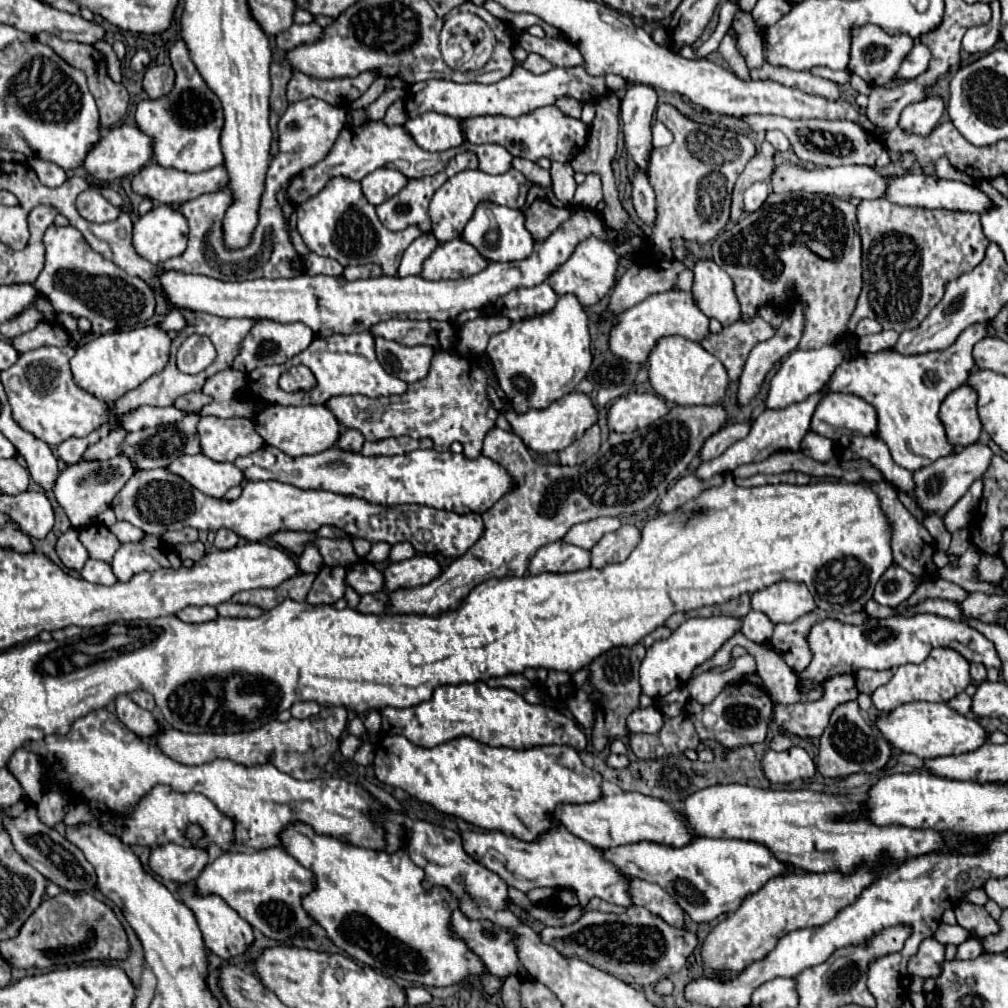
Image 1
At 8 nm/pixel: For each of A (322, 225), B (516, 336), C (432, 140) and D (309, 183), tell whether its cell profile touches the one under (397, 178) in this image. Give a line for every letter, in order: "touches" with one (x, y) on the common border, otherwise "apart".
A: touches (366, 197)
B: apart
C: apart
D: touches (385, 167)

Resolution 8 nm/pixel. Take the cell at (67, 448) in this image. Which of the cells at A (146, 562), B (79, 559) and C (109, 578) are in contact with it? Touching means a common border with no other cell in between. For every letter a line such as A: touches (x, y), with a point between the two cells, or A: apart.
A: apart
B: apart
C: apart

